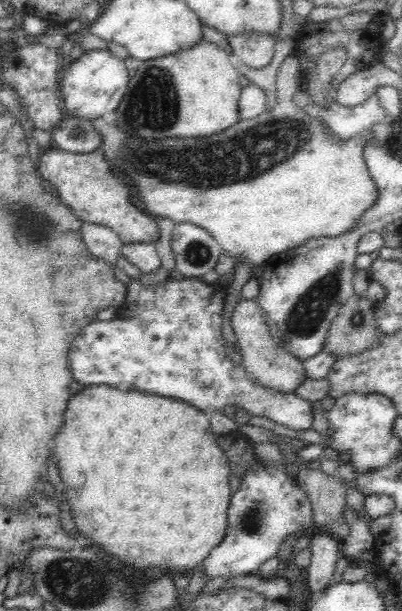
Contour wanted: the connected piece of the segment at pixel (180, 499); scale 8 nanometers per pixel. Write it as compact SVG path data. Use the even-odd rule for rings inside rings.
M89 385L67 400L64 412L63 427L54 435L53 457L57 469L63 477L63 483L67 485L69 505L73 513L73 521L79 527L79 531L91 539L97 541L97 545L119 557L123 565L135 565L137 569L143 567L157 567L161 571L173 571L182 574L193 572L204 562L210 551L221 543L225 529L227 529L227 509L231 500L231 487L228 485L231 467L227 461L225 452L219 447L215 435L210 429L210 419L203 411L181 402L181 400L159 397L153 393L140 393L139 391L121 391L120 388L107 385Z

